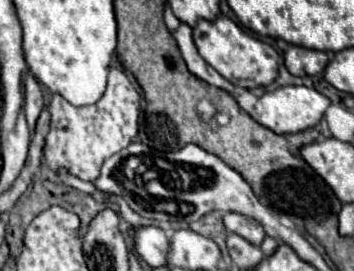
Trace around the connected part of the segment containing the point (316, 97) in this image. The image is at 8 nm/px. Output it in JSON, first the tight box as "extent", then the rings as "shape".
{"extent":[250,85,330,133],"shape":[[[290,85],[290,87],[278,87],[274,91],[266,91],[262,97],[258,97],[250,115],[260,125],[264,125],[276,133],[298,133],[308,127],[314,127],[322,119],[328,105],[330,105],[330,99],[324,97],[322,93],[318,93],[316,89],[304,87],[304,85],[300,85],[300,87]]]}

